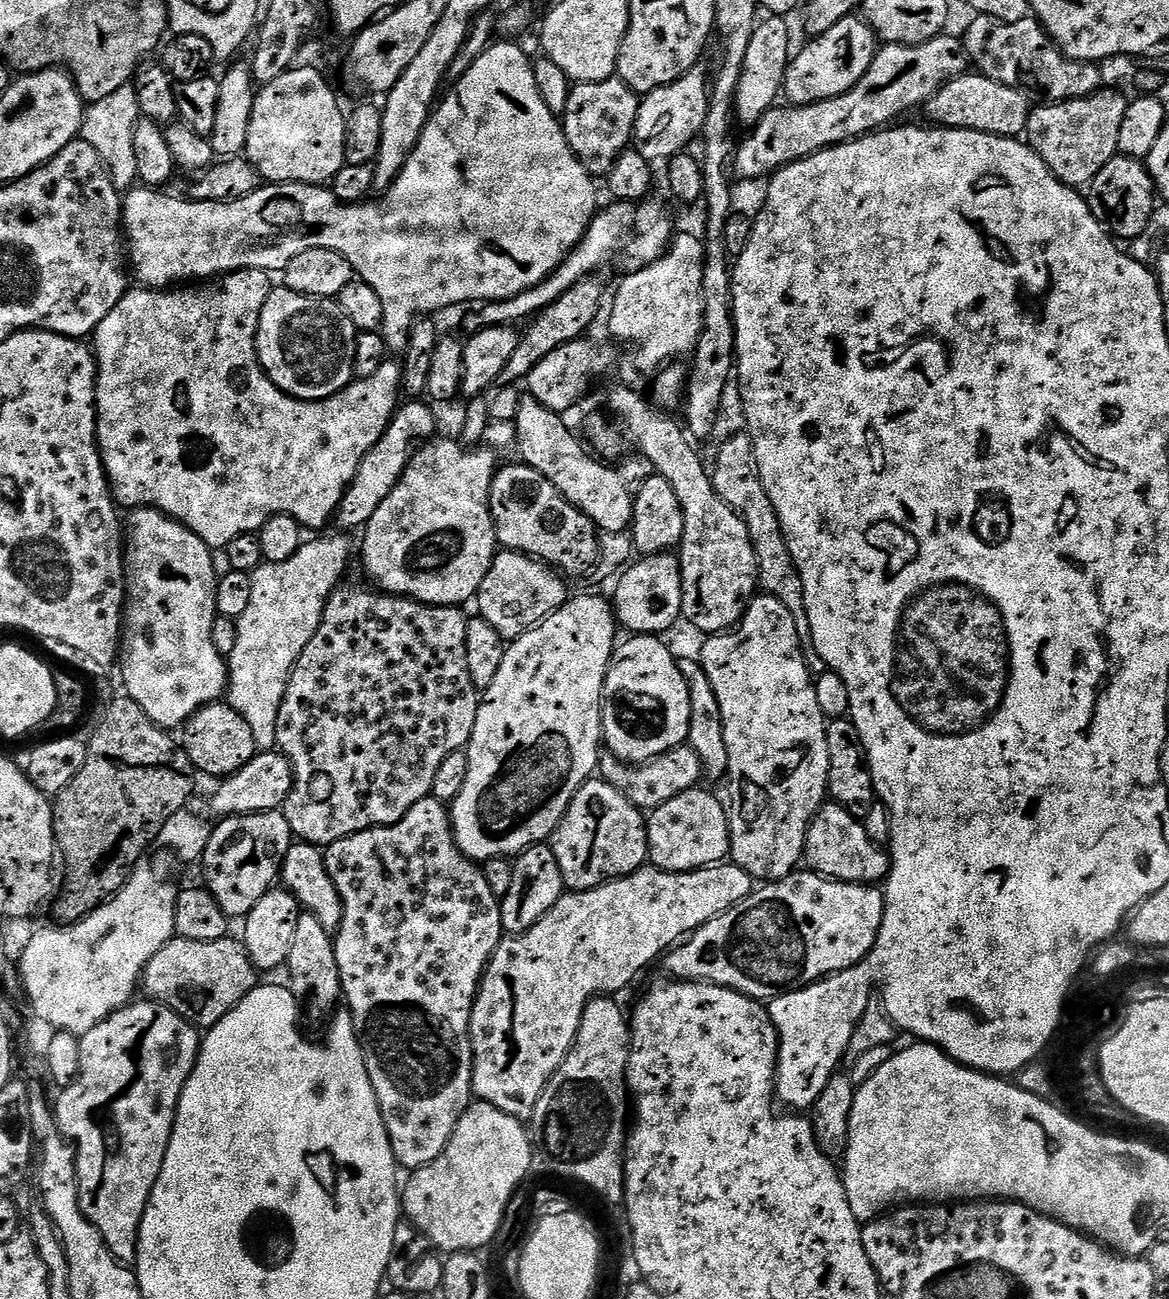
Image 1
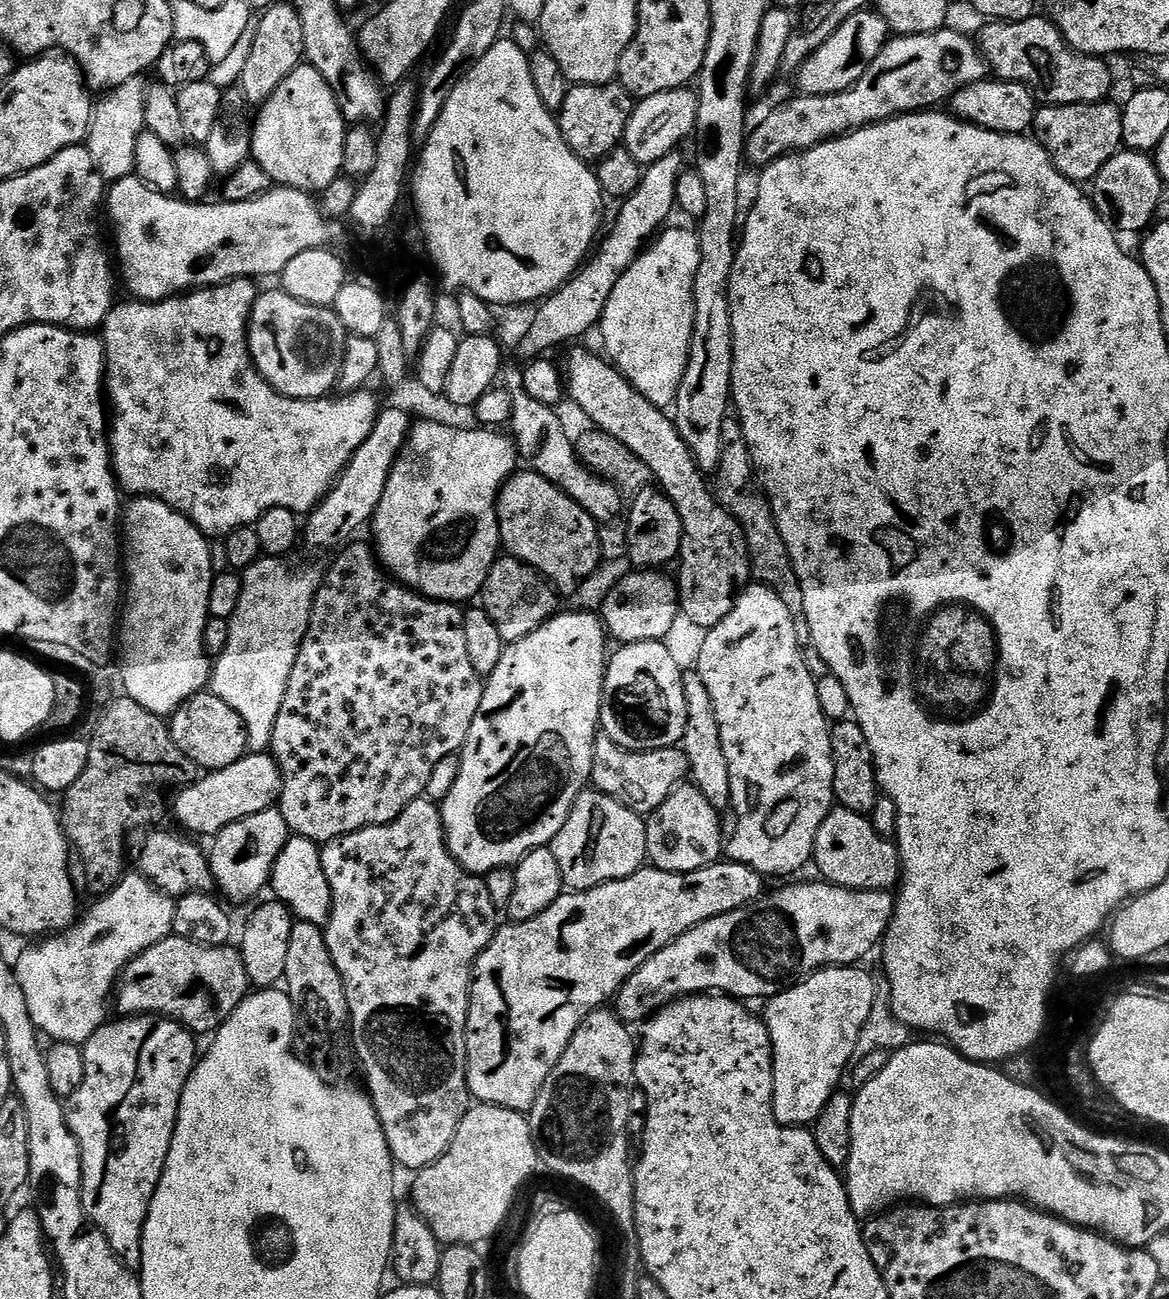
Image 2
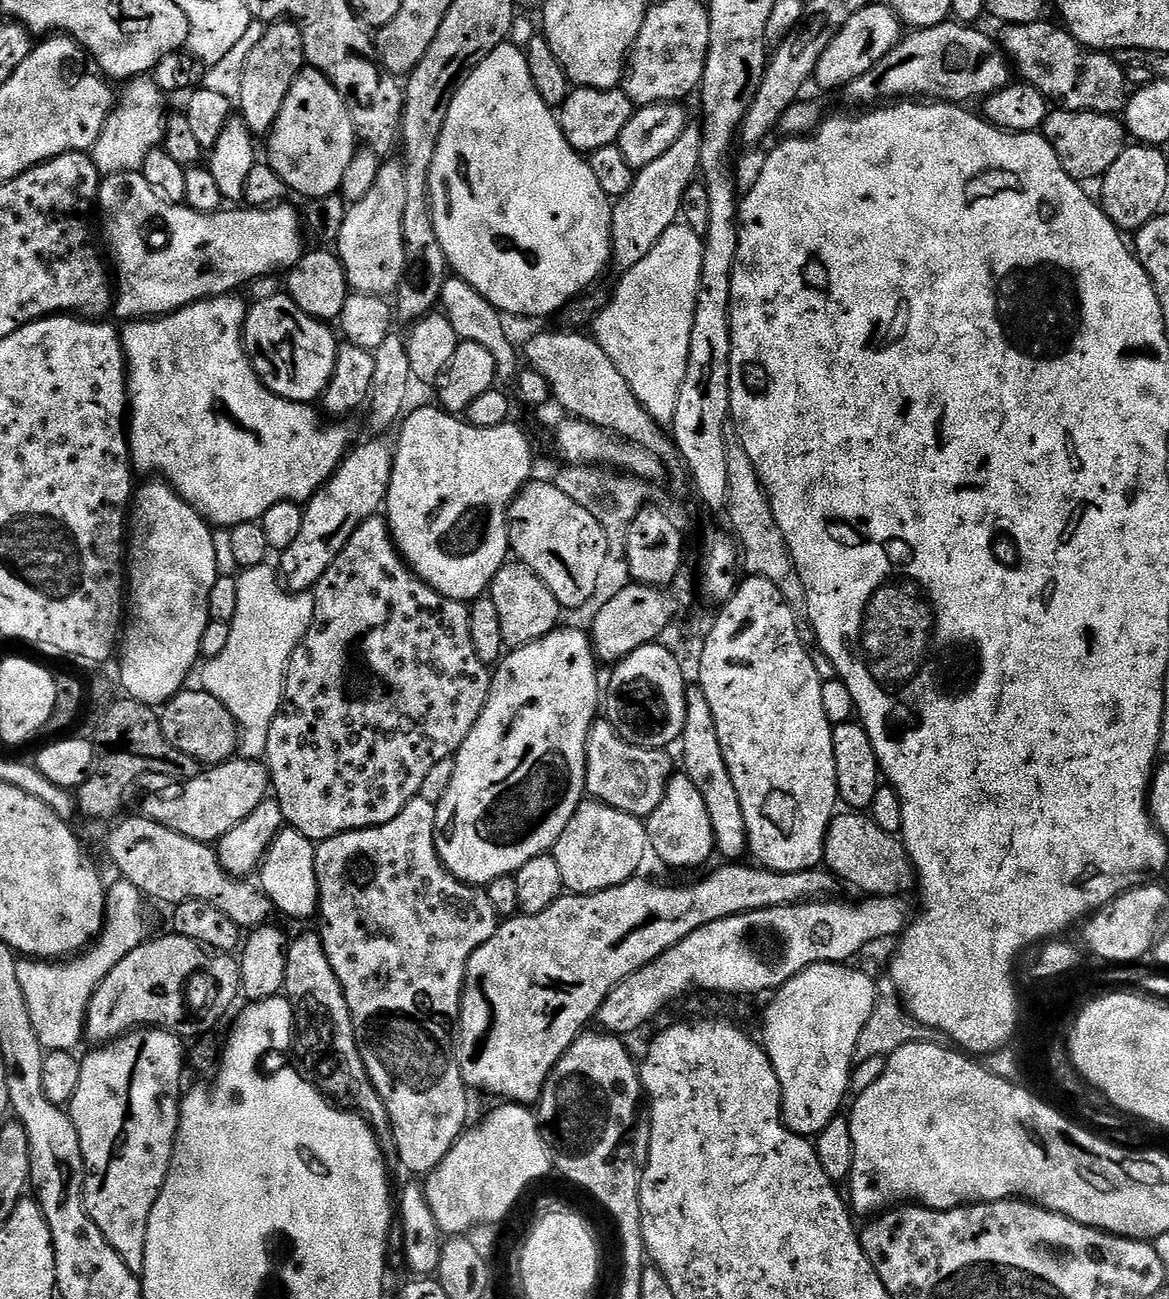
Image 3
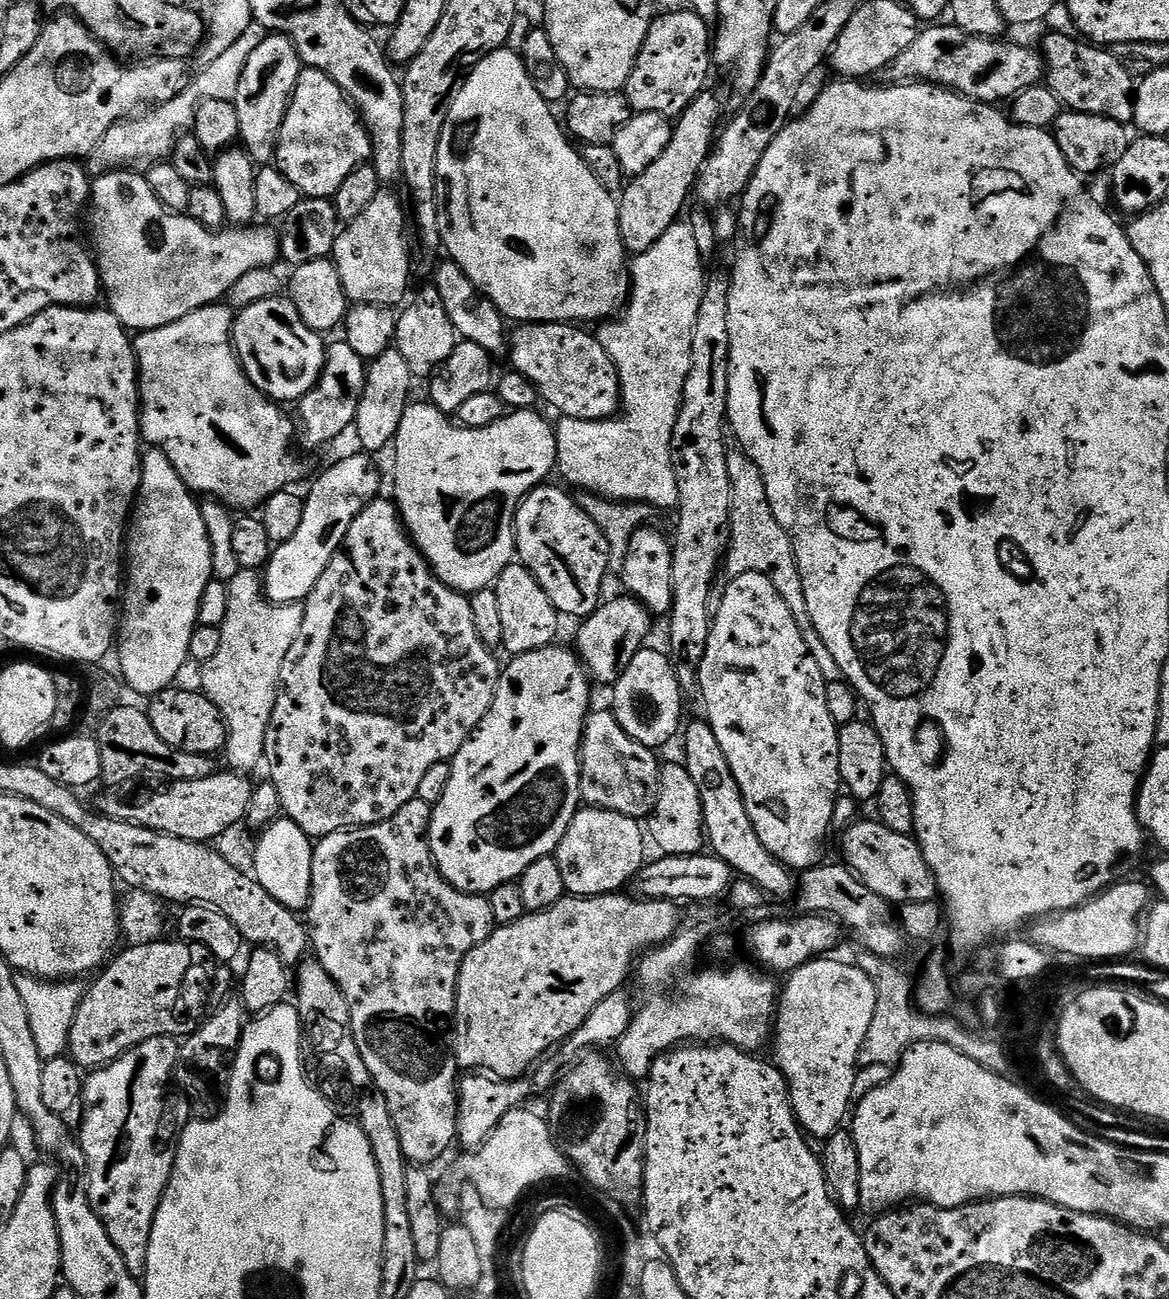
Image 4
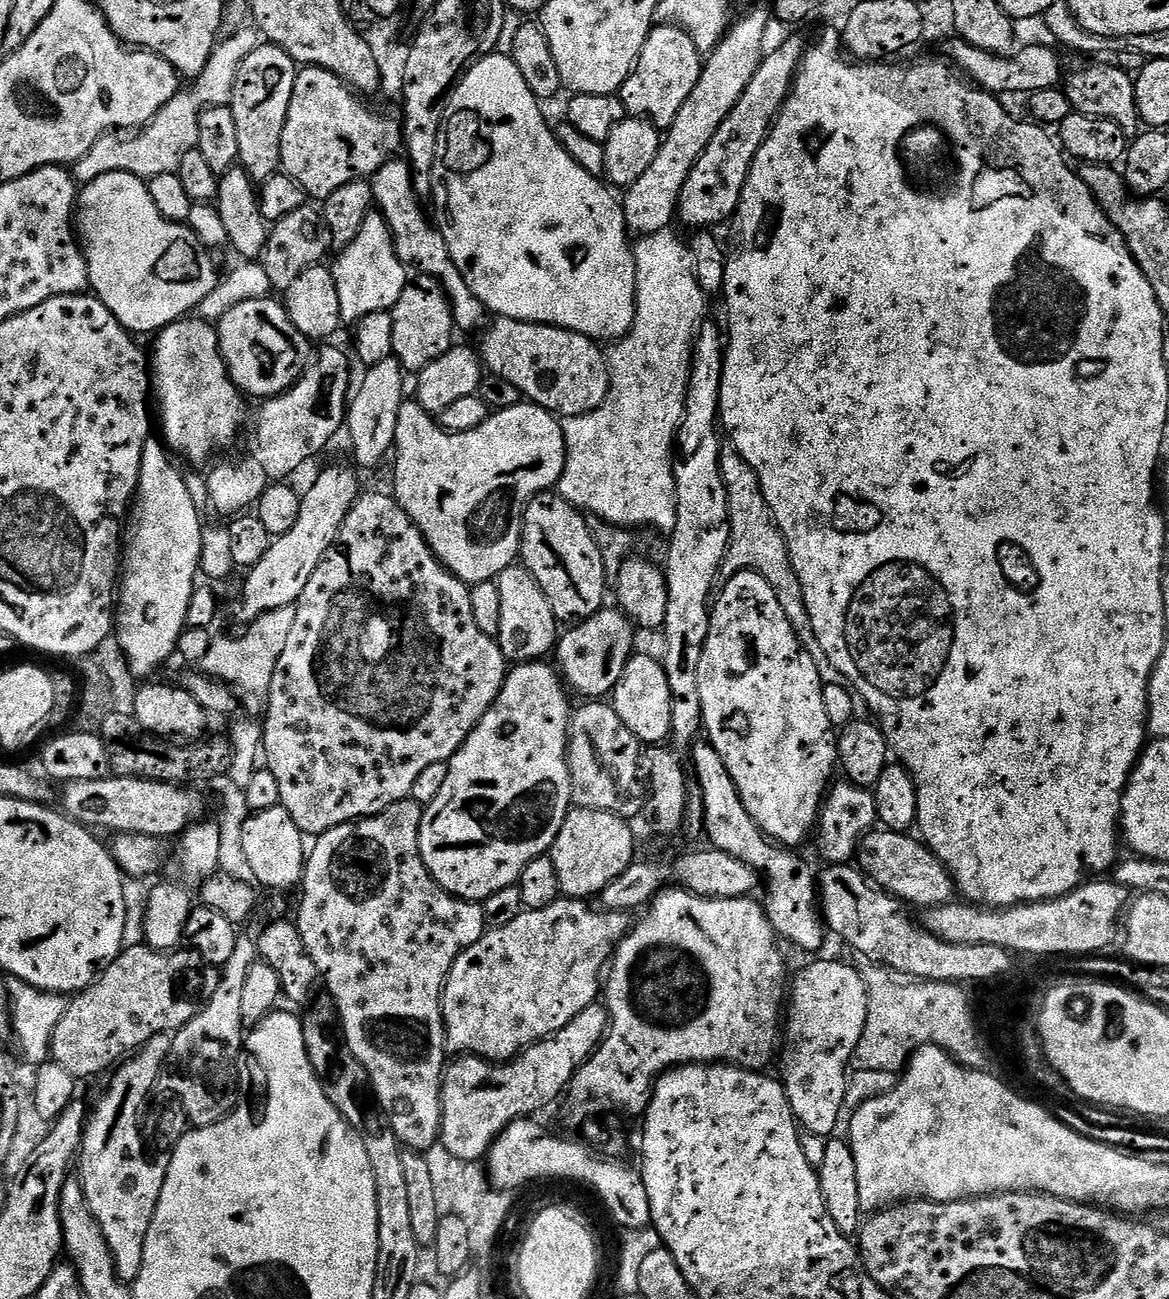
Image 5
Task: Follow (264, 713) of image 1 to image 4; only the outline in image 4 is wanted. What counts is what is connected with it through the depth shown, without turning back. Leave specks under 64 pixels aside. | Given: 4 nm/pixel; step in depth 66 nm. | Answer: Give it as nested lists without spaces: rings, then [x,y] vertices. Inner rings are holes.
[[[240,570],[227,585],[228,613],[219,626],[220,645],[218,652],[199,669],[199,687],[218,706],[228,728],[222,749],[222,756],[228,759],[227,767],[233,772],[252,774],[264,758],[266,730],[270,714],[274,714],[282,662],[298,634],[304,610],[299,603],[272,603],[264,595],[261,577],[256,572]]]

